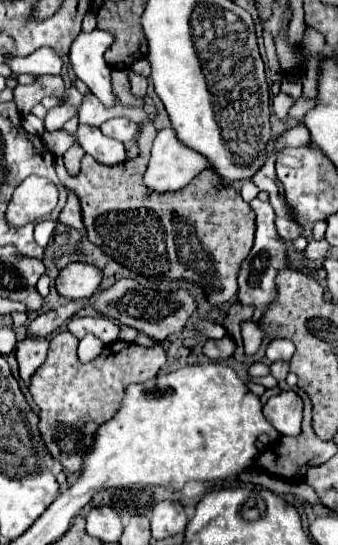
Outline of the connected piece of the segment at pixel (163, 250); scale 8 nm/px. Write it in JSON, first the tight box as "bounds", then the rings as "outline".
{"bounds":[58,122,254,306],"outline":[[[146,122],[138,134],[138,158],[104,166],[86,154],[78,176],[62,170],[58,178],[80,198],[86,238],[112,260],[150,280],[194,282],[206,290],[206,300],[212,306],[222,306],[238,292],[238,268],[254,242],[254,210],[234,186],[220,186],[212,168],[202,170],[196,180],[178,192],[154,194],[148,190],[142,176],[154,136],[156,128]]]}

